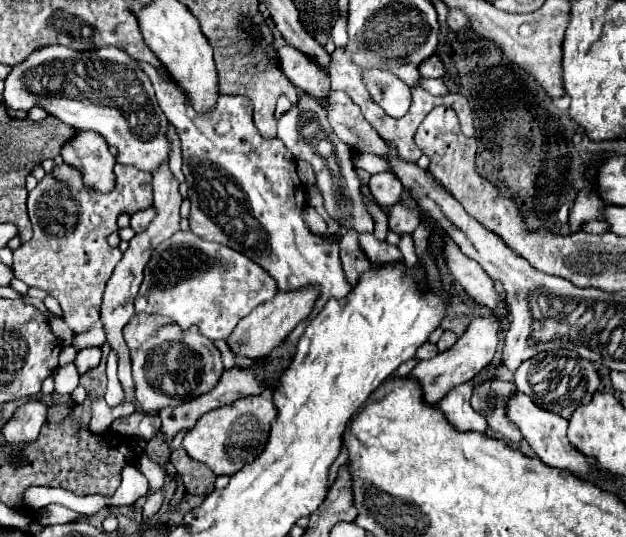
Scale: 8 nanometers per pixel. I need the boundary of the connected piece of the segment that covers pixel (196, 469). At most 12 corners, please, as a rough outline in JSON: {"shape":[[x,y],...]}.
{"shape":[[184,448],[170,462],[182,476],[187,493],[208,495],[216,474],[192,460]]}

